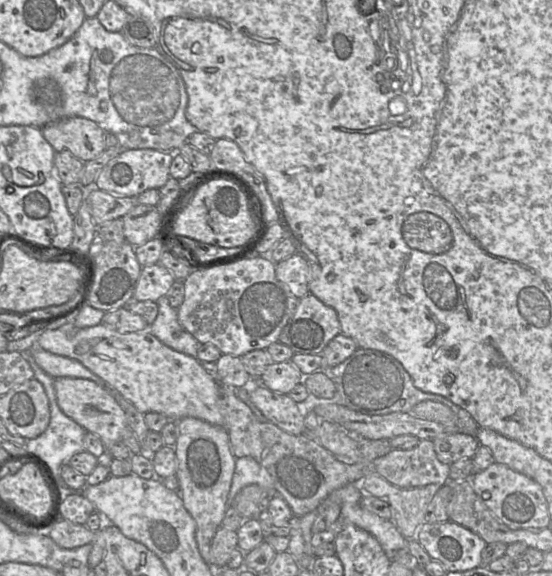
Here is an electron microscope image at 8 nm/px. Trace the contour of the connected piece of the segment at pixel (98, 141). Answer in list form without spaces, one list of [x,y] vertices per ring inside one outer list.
[[[62,118],[46,124],[41,131],[55,152],[68,150],[83,162],[96,158],[106,149],[105,131],[87,118]]]

